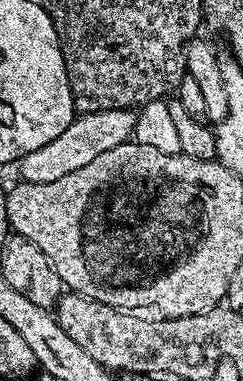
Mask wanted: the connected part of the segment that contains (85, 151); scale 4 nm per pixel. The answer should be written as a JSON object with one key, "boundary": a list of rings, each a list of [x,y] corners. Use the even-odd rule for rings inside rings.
{"boundary":[[[111,107],[106,111],[77,114],[72,124],[62,129],[62,133],[58,133],[58,137],[54,137],[50,145],[42,145],[42,149],[34,149],[34,153],[26,153],[26,157],[19,159],[19,178],[26,183],[58,181],[58,177],[66,177],[66,173],[74,173],[74,169],[82,169],[82,165],[90,165],[90,161],[106,153],[106,149],[114,149],[129,142],[135,130],[136,111],[126,107]]]}

